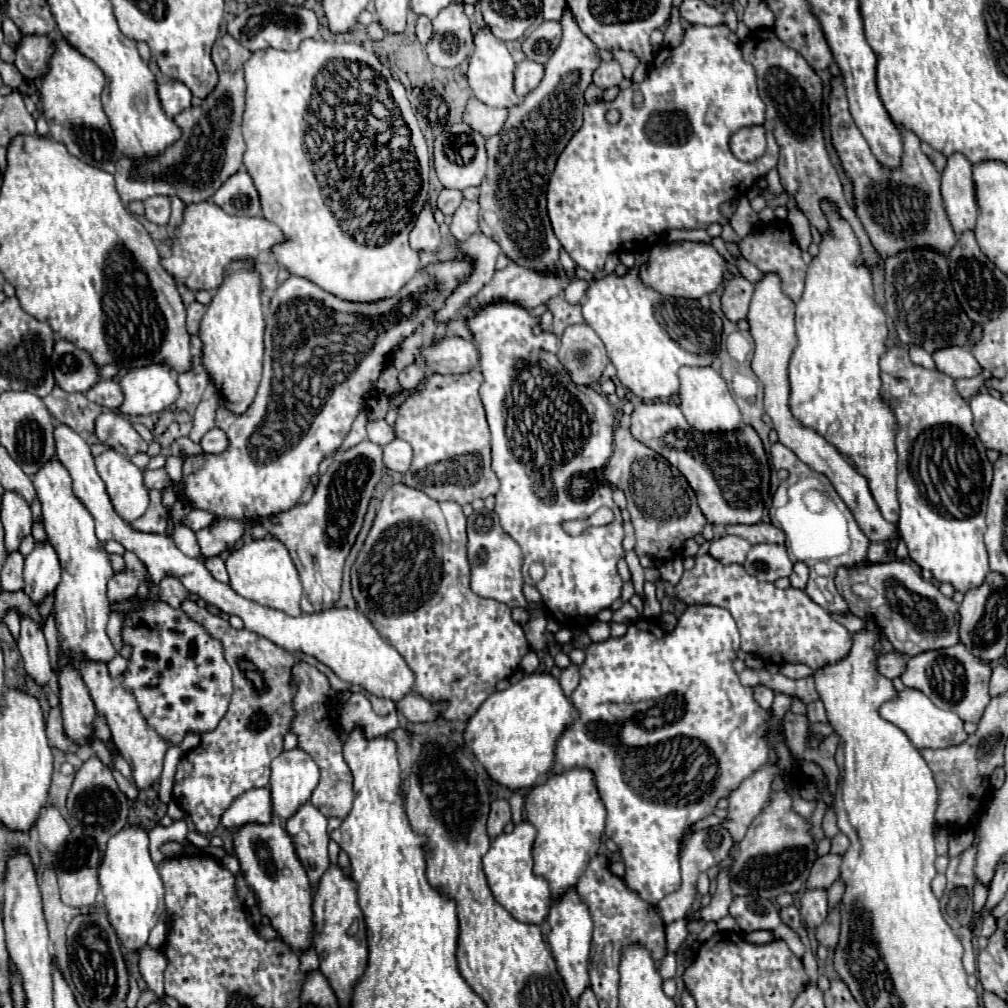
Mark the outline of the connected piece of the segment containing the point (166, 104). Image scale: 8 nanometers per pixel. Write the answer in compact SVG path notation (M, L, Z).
M166 81L166 83L158 85L158 99L168 117L174 117L176 113L180 113L192 105L190 89L180 81Z

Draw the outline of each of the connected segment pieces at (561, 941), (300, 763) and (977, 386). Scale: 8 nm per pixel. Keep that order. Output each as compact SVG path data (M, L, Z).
M568 891L560 897L558 903L552 905L548 915L548 945L558 965L558 973L566 985L568 995L576 1003L580 993L588 987L588 953L590 953L590 939L592 939L592 919L588 907L580 901L576 891Z
M302 749L280 753L270 767L272 815L286 821L296 813L296 809L300 809L300 805L310 801L310 795L318 785L320 771Z
M988 371L980 373L978 377L972 377L972 379L956 379L954 385L956 385L956 391L964 397L964 399L970 399L974 397L976 393L980 393L980 389L984 387L984 381L990 377Z

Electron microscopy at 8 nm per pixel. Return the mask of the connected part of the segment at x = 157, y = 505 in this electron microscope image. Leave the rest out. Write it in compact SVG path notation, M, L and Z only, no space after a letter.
M150 491L150 507L148 511L132 521L132 529L140 529L142 533L164 533L166 529L166 517L168 511L162 507L162 499L160 499L160 491Z

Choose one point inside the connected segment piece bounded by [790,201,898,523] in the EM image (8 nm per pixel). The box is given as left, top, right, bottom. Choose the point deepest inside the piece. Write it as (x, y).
(834, 374)

